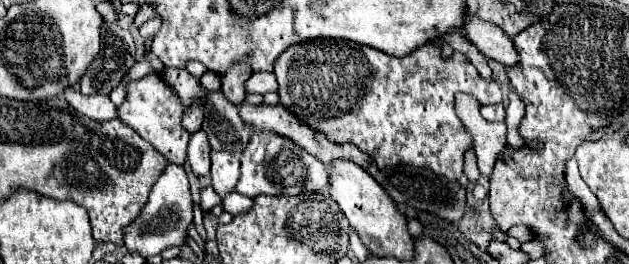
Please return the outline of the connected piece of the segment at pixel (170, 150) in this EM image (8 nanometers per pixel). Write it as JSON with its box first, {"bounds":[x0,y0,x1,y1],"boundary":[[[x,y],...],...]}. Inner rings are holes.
{"bounds":[118,74,190,166],"boundary":[[[150,74],[138,82],[128,84],[128,96],[126,96],[126,102],[118,108],[118,118],[126,126],[134,128],[162,156],[166,156],[168,162],[182,166],[186,162],[186,146],[190,140],[190,134],[180,124],[182,112],[184,110],[178,96],[166,86],[166,82],[158,74]]]}

